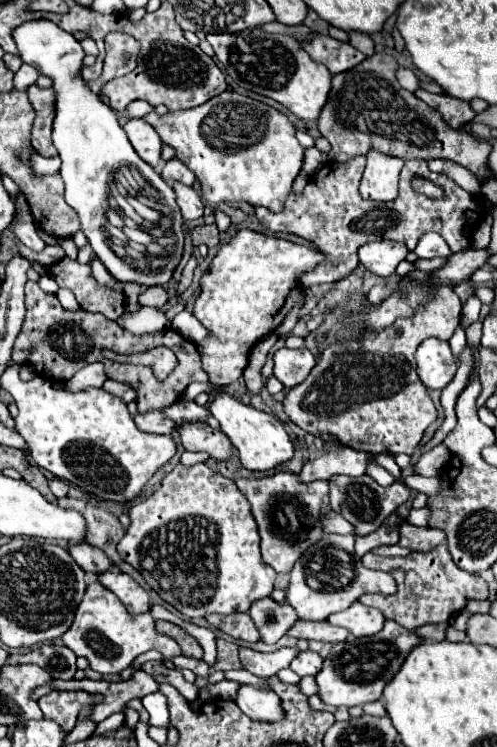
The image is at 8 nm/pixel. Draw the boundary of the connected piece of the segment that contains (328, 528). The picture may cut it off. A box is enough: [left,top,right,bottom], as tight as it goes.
[320,511,354,535]

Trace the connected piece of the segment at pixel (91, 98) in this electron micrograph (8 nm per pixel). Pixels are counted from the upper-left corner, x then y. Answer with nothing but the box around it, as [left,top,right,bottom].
[14,19,185,287]

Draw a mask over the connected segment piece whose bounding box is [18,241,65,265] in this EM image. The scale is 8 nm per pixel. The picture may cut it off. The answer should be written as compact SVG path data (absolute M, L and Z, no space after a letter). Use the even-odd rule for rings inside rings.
M18 241L18 251L28 261L36 261L36 263L42 263L42 265L55 264L65 256L65 252L60 246L46 246L43 251L37 253L28 249L28 247L24 247L20 241Z

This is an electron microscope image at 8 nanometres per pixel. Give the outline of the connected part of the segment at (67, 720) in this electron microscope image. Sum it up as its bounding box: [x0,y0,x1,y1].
[38,691,90,731]

